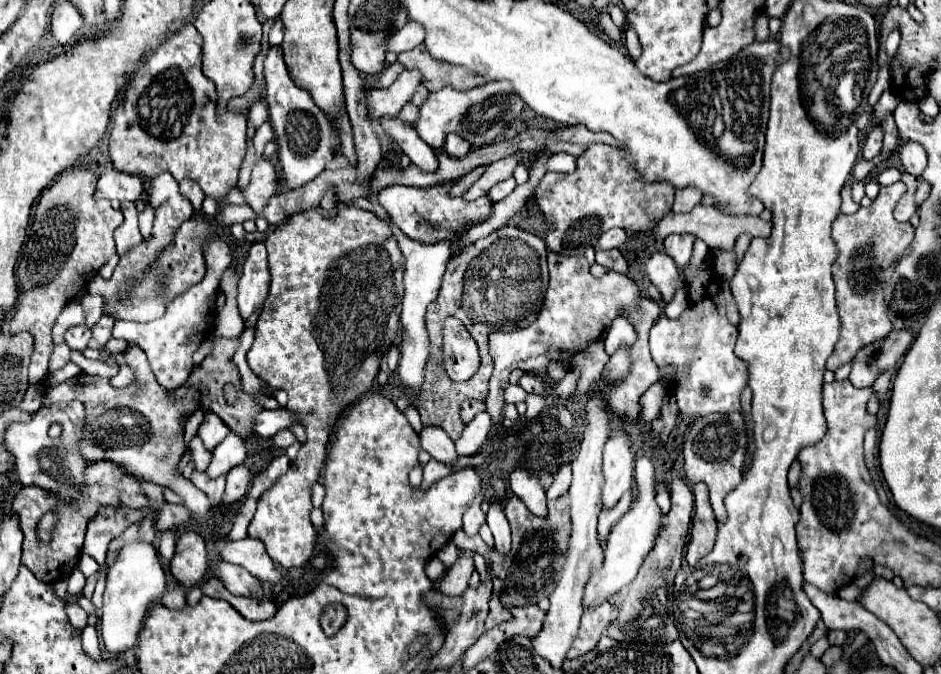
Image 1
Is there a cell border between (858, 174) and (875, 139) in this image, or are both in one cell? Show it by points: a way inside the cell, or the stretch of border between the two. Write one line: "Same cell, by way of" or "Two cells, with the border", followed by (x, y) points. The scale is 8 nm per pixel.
Two cells, with the border (861, 158), (870, 161), (876, 156), (878, 156), (880, 153), (882, 153)

